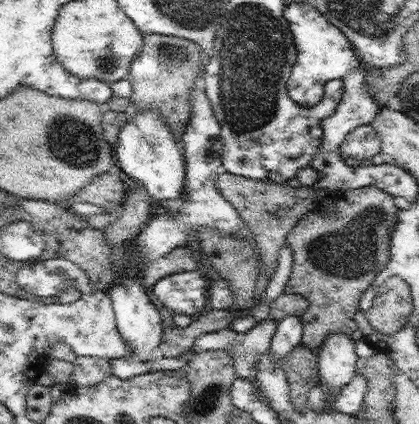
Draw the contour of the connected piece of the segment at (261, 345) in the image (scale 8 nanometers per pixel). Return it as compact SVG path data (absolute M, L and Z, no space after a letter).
M268 319L244 333L238 333L228 327L198 336L194 341L193 350L196 353L206 350L228 350L232 352L232 363L238 378L248 380L255 386L257 395L269 404L262 385L256 381L255 366L263 352L270 350L271 340L277 329L277 321Z

